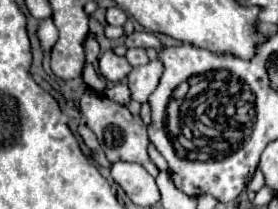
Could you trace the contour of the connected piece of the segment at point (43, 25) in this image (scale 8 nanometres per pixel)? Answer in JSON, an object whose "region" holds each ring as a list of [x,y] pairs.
{"region":[[[46,18],[46,20],[40,20],[40,26],[38,26],[38,38],[40,38],[40,46],[42,46],[42,52],[48,54],[54,46],[54,42],[58,40],[58,28],[54,26],[52,18]]]}

